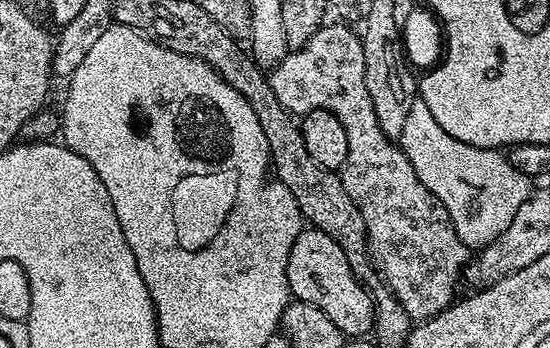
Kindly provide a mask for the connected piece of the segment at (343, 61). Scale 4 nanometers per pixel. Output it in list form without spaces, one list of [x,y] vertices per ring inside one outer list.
[[[323,24],[316,35],[304,43],[304,47],[290,51],[278,65],[271,68],[268,80],[276,99],[280,99],[282,106],[291,113],[309,113],[312,108],[310,97],[318,97],[317,108],[332,111],[336,119],[344,123],[344,135],[348,135],[348,159],[340,170],[340,176],[348,195],[352,195],[356,207],[364,215],[366,244],[371,258],[400,307],[408,311],[411,322],[421,323],[429,317],[440,315],[449,305],[454,304],[454,288],[468,264],[468,247],[456,235],[446,208],[416,175],[402,148],[386,137],[384,131],[380,131],[376,107],[372,107],[372,99],[364,83],[364,47],[361,36],[355,30],[353,33],[349,24],[330,24]]]

